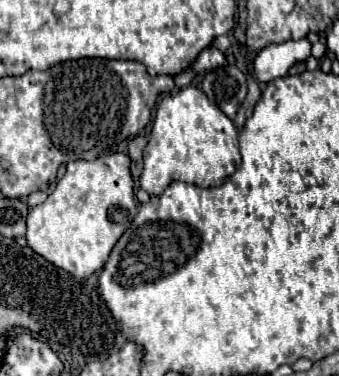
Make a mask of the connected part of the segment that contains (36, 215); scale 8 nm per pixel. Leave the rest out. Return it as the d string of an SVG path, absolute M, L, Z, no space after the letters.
M110 153L94 161L70 161L66 175L58 181L48 199L30 207L26 239L38 255L44 255L44 259L56 267L76 277L90 277L104 267L112 247L132 225L136 213L138 207L128 155Z

